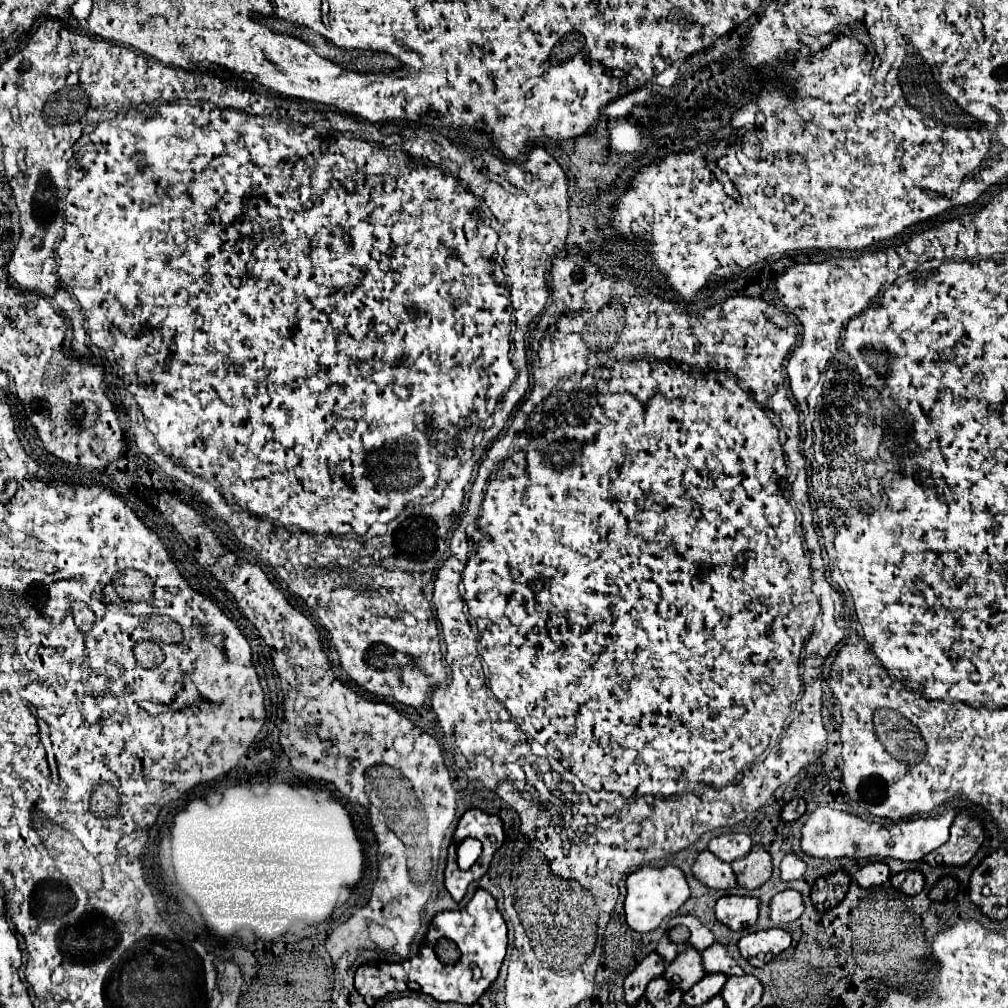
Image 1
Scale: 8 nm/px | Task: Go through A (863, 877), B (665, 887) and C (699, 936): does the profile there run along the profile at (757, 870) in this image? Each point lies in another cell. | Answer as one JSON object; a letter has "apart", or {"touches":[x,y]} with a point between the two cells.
{"A":"apart","B":"apart","C":"apart"}

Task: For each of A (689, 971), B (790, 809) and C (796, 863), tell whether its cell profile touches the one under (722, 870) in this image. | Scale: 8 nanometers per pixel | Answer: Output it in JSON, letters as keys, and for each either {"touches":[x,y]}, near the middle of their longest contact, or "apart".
{"A":"apart","B":"apart","C":"apart"}

